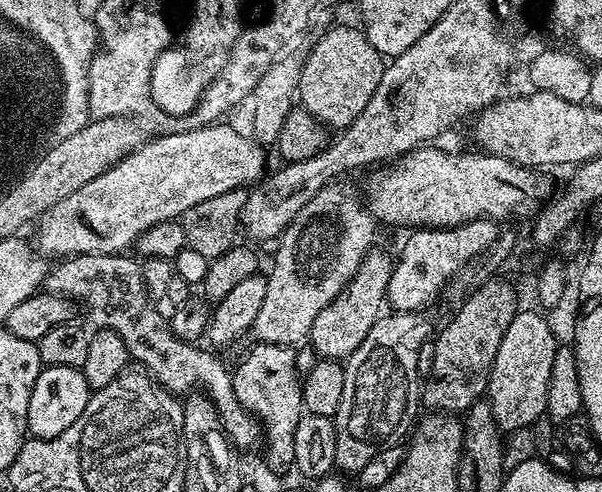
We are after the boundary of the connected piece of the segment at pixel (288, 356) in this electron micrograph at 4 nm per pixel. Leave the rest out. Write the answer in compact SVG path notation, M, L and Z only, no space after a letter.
M254 344L254 349L232 370L235 399L261 422L263 453L273 465L293 465L295 427L303 412L301 381L295 371L295 352L287 345Z

